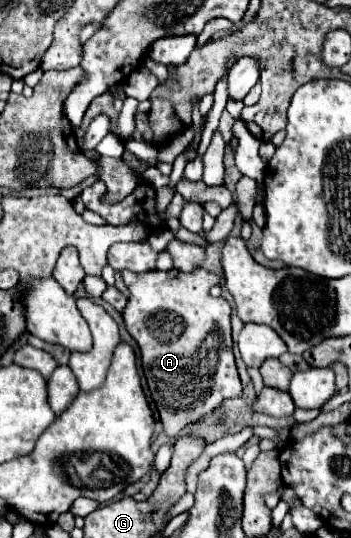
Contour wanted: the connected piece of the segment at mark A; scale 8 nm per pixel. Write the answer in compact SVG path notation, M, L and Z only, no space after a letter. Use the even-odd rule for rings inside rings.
M178 269L146 271L146 273L122 271L122 279L130 289L130 299L124 309L126 329L140 345L142 369L150 387L150 395L158 407L164 433L168 437L178 437L182 427L208 415L224 399L242 395L242 383L232 355L230 303L224 297L210 297L210 287L218 283L218 277L214 273L208 273L206 269L192 273L182 273Z

